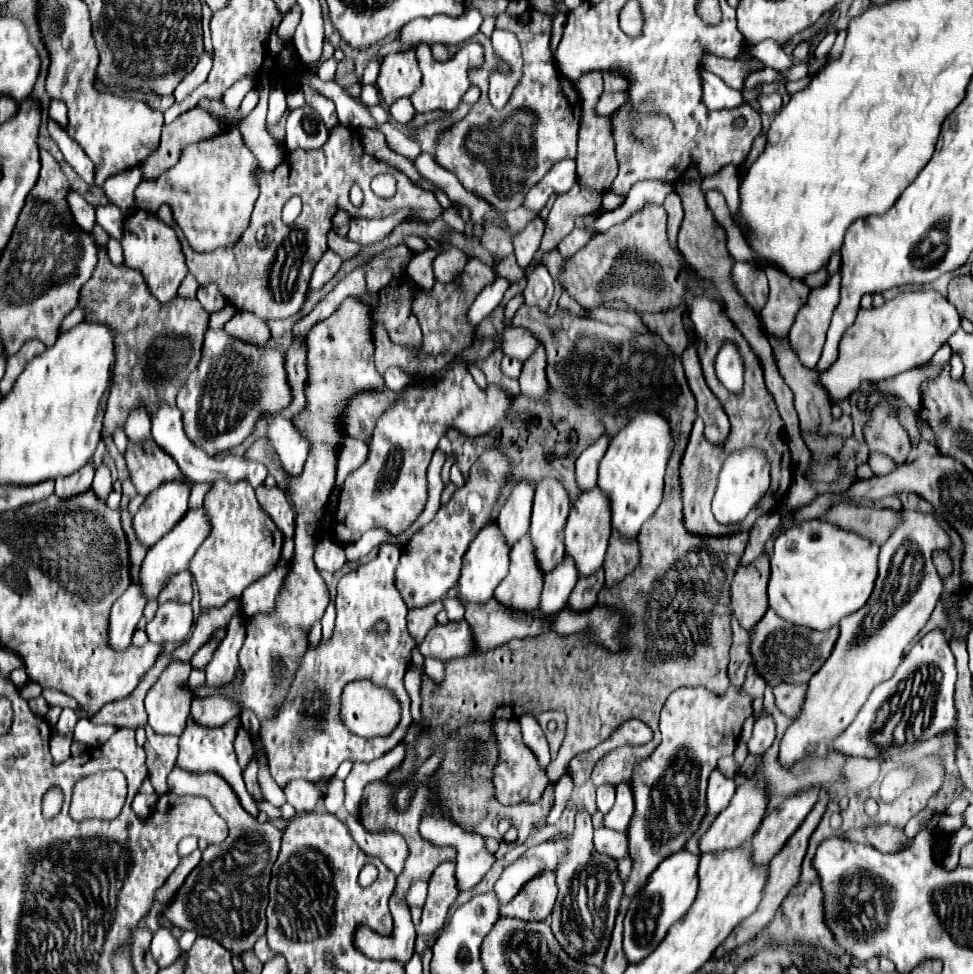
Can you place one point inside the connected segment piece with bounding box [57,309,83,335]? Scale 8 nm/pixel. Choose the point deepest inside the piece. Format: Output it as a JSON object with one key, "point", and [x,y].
{"point":[74,317]}

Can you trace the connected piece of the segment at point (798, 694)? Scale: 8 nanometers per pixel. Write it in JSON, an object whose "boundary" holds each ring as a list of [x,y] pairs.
{"boundary":[[[781,683],[781,685],[777,685],[777,687],[773,689],[777,709],[779,709],[785,717],[793,719],[793,715],[799,713],[801,703],[803,703],[803,699],[805,699],[803,693],[805,693],[805,685],[799,685],[799,687],[789,685],[789,683]]]}

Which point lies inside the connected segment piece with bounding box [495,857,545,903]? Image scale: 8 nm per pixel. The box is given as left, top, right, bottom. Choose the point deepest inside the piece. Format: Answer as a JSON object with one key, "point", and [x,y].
{"point":[517,874]}

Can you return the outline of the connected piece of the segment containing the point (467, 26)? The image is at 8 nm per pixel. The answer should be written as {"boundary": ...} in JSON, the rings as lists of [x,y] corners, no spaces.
{"boundary":[[[471,9],[461,17],[433,15],[431,19],[413,19],[399,29],[397,41],[401,51],[411,51],[419,45],[433,47],[435,43],[459,45],[471,39],[479,31],[482,22],[483,17],[477,9]]]}

